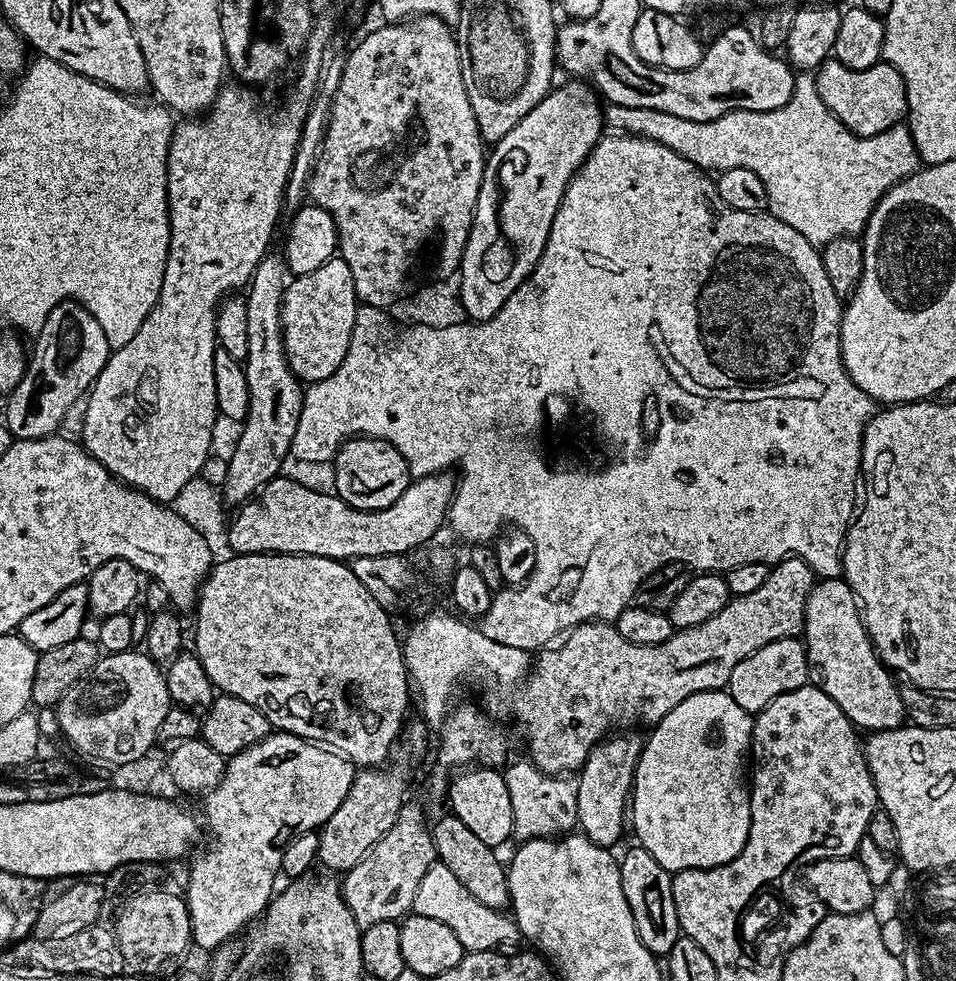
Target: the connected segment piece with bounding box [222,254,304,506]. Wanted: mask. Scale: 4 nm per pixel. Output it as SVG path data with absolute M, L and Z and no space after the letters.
M266 254L258 262L251 280L246 285L246 358L242 362L248 387L248 414L243 419L243 428L234 456L228 462L225 482L222 485L223 499L232 506L239 506L252 499L264 485L281 475L284 459L289 459L294 442L294 430L298 430L298 414L302 410L304 388L297 380L288 358L284 355L284 331L280 325L284 290L290 273L279 255Z

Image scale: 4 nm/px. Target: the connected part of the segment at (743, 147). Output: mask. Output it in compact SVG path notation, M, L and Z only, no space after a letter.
M800 74L795 77L792 96L780 108L744 112L733 110L710 122L690 122L690 118L678 118L662 110L650 110L646 106L618 106L605 103L602 108L604 123L620 134L640 136L653 140L686 158L694 166L712 174L721 174L742 167L753 171L765 186L767 211L776 219L794 226L806 242L823 246L840 236L859 237L868 225L876 203L898 181L912 176L922 161L914 146L914 138L907 127L897 126L882 134L856 136L849 130L818 96L815 75Z

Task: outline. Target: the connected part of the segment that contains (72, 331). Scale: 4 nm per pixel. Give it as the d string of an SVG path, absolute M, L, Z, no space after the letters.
M74 299L63 300L50 310L34 340L36 345L30 348L24 376L16 389L7 393L8 405L2 416L2 423L18 440L41 440L57 435L61 431L60 423L76 403L81 403L98 374L102 374L102 366L106 366L110 355L110 345L102 326L98 326L98 318Z

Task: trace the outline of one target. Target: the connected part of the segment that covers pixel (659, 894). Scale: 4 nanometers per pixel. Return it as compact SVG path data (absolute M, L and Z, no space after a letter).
M633 846L624 857L621 855L618 863L622 894L626 894L630 914L634 914L634 926L638 930L642 946L646 946L646 950L650 950L657 958L667 957L674 942L678 942L682 935L672 893L673 873L658 866L658 862L654 862L654 854L639 846Z

